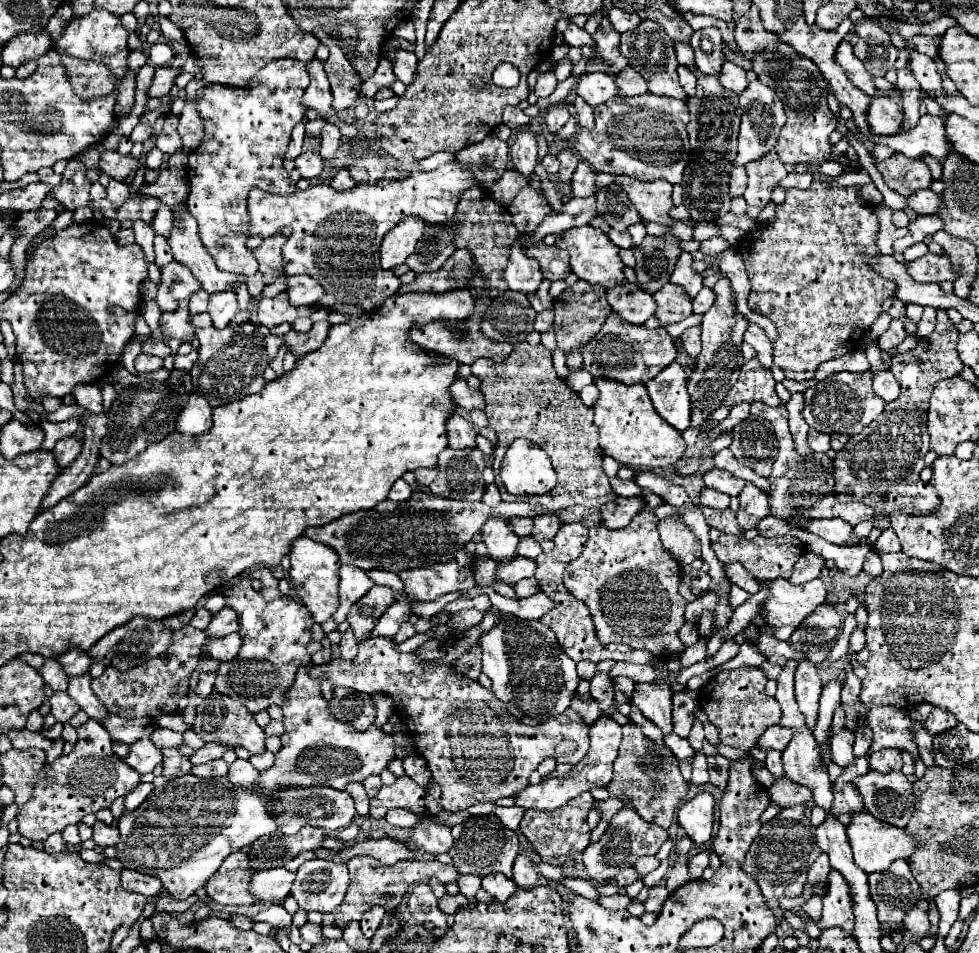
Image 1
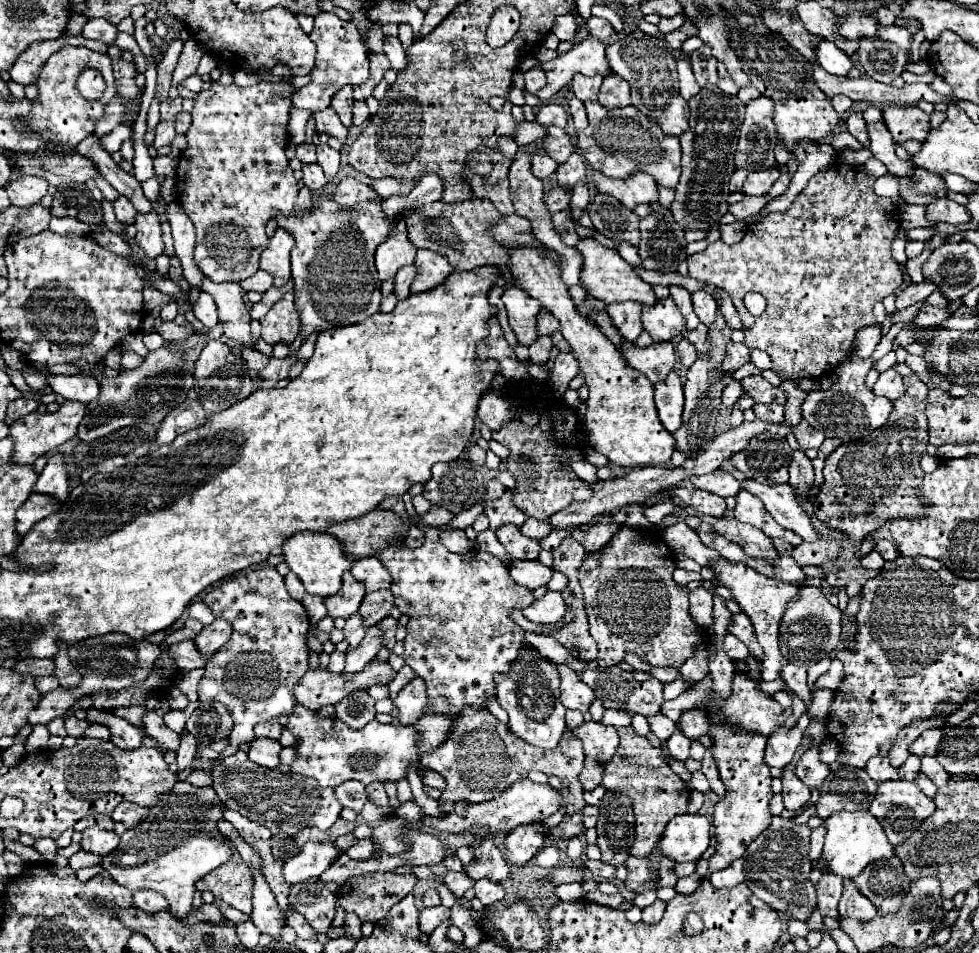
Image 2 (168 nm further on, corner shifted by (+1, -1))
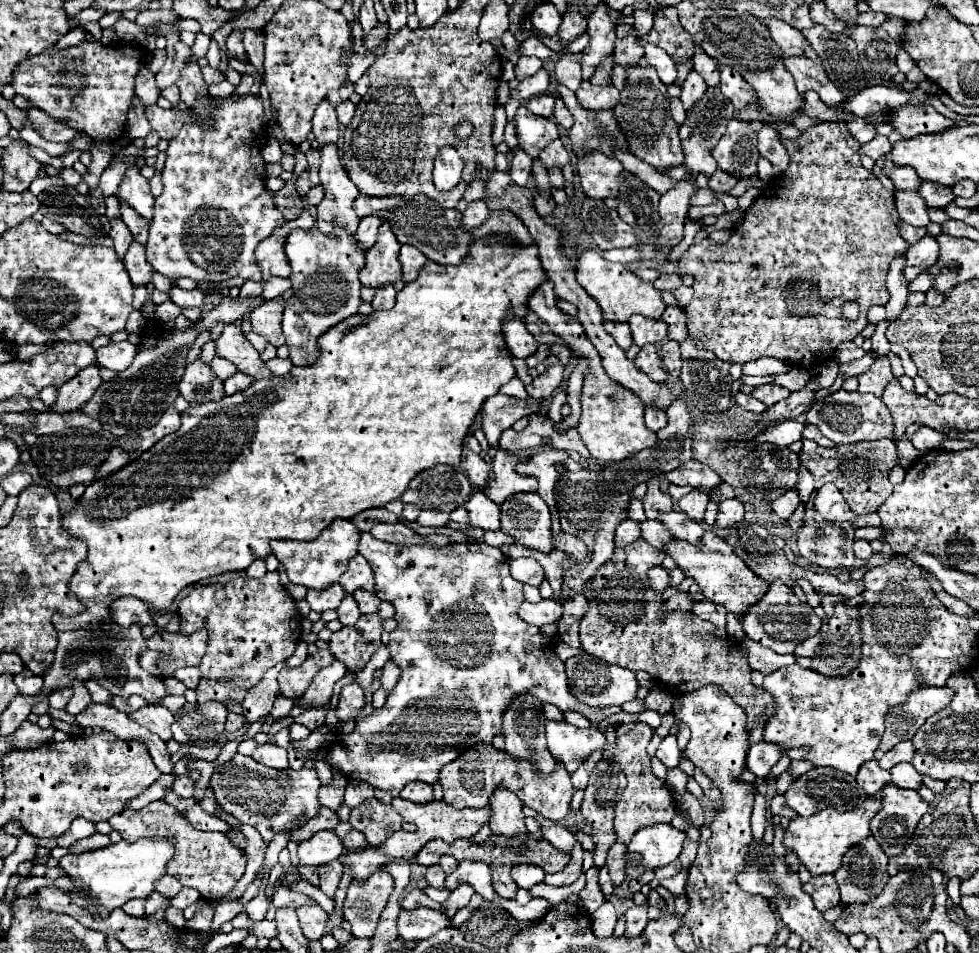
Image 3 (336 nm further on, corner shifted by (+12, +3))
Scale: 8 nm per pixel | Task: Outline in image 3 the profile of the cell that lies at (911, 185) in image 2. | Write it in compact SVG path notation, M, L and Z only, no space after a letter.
M922 182L918 194L926 200L926 206L940 208L940 210L950 206L954 202L954 198L956 198L952 194L952 190L948 190L946 186L936 186L936 182Z

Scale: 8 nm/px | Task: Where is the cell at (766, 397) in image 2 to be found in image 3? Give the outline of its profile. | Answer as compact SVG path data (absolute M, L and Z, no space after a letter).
M764 384L764 386L754 388L752 394L754 394L760 402L764 402L764 404L770 408L770 406L774 406L776 402L788 398L788 396L790 396L790 390L778 386L778 384Z

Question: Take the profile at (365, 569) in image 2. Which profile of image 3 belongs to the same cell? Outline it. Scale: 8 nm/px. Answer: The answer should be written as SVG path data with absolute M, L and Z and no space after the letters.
M356 556L352 558L352 562L348 564L346 574L340 578L340 586L352 594L358 588L364 590L374 590L374 578L372 578L372 568L368 566L368 562L364 562L364 556Z

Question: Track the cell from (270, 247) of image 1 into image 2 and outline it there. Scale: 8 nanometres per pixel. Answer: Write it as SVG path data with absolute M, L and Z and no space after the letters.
M277 228L267 248L261 252L261 268L273 276L273 286L283 286L291 280L289 252L295 246L293 236L287 230Z

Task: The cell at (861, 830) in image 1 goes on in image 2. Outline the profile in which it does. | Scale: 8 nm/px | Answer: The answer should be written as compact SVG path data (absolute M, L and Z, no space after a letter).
M835 812L825 820L825 826L827 834L821 856L829 862L829 870L833 874L841 874L841 878L855 878L863 872L865 866L895 856L893 844L887 840L877 818L869 812Z

